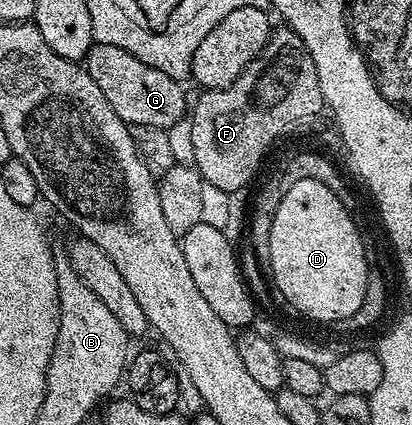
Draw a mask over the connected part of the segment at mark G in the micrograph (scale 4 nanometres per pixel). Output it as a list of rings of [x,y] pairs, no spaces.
[[[94,42],[84,58],[83,66],[87,74],[91,74],[91,82],[103,90],[103,98],[107,98],[111,110],[115,110],[124,124],[168,130],[186,115],[187,100],[185,104],[182,81],[176,76],[163,74],[163,70],[147,66],[147,62],[139,62],[135,54],[127,54],[127,50],[119,46]]]

